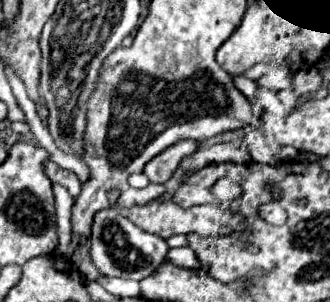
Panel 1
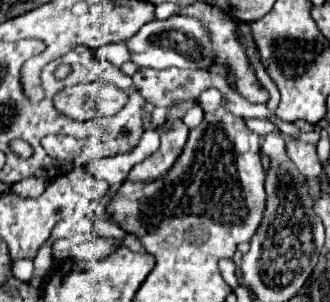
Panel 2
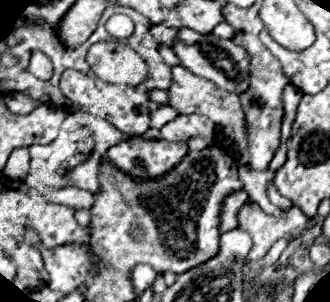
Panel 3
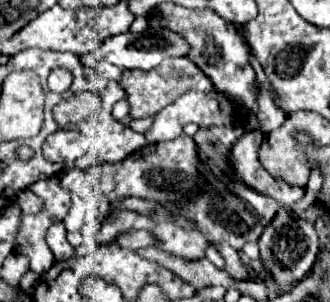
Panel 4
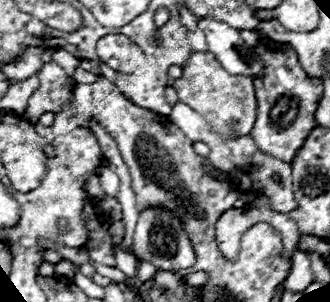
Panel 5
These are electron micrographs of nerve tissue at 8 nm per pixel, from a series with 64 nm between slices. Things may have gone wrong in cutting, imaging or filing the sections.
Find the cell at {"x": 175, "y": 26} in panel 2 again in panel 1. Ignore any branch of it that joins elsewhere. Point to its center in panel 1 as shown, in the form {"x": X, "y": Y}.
{"x": 119, "y": 247}

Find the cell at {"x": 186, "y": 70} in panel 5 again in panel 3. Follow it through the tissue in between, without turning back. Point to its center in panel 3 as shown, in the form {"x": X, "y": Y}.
{"x": 189, "y": 94}

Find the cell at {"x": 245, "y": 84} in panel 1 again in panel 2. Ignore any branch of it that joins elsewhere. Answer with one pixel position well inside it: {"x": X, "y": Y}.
{"x": 107, "y": 228}

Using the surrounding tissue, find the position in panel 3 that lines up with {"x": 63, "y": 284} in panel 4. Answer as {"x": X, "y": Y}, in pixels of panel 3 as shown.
{"x": 0, "y": 198}

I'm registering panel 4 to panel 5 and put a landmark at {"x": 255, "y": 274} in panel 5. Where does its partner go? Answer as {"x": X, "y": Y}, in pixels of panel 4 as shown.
{"x": 325, "y": 167}

